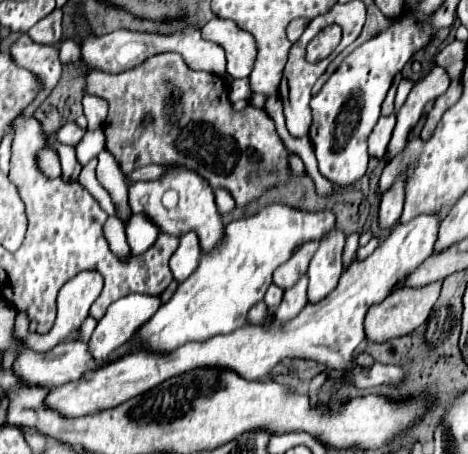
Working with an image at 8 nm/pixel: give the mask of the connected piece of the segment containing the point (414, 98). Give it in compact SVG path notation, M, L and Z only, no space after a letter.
M434 66L428 76L424 76L422 80L418 80L414 84L412 92L406 98L406 104L396 114L398 122L396 122L396 128L394 128L394 134L392 134L384 160L392 160L402 150L402 146L406 144L410 130L416 126L424 106L428 102L436 100L438 96L442 96L448 90L448 86L450 86L450 78L448 78L446 70L442 70L440 66Z

